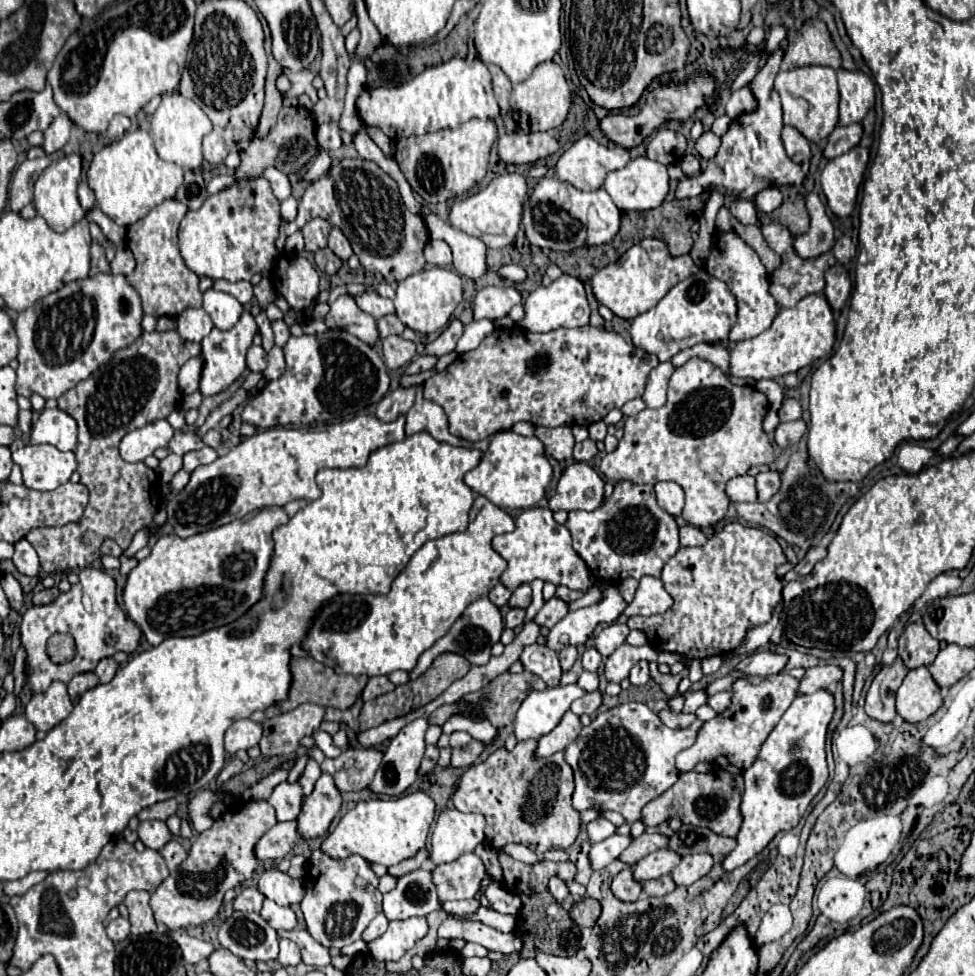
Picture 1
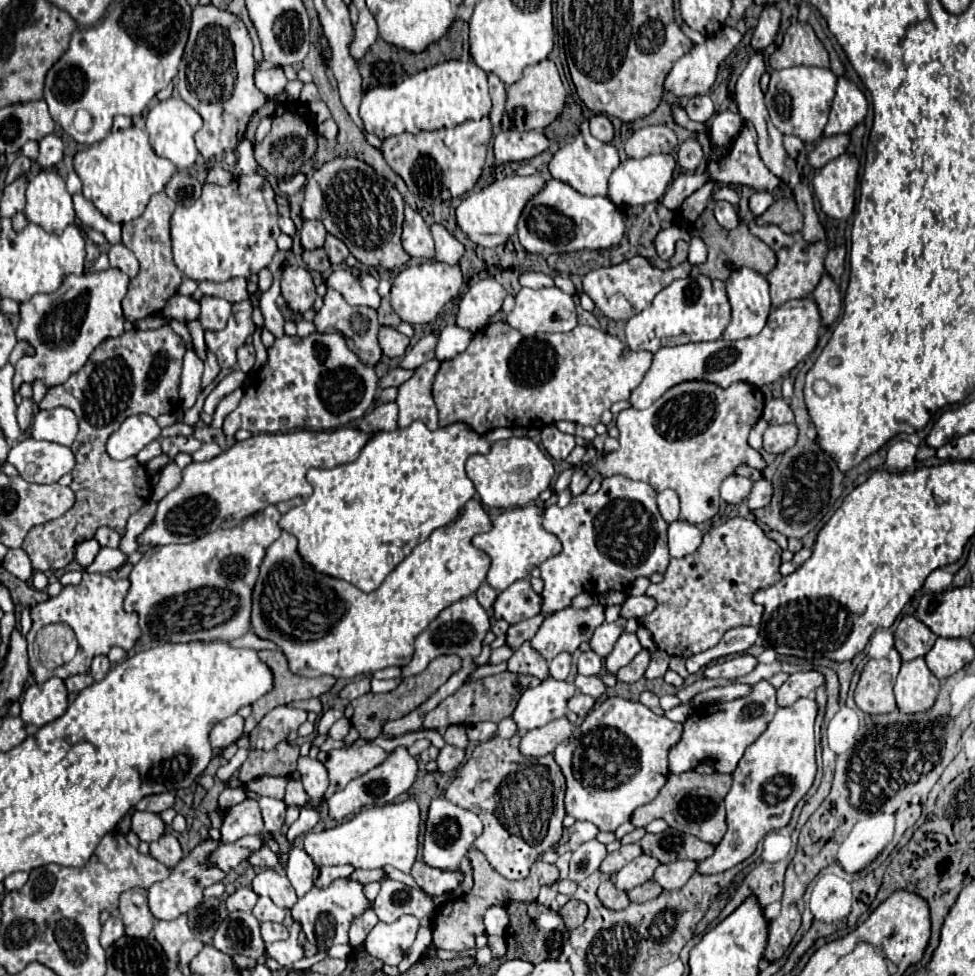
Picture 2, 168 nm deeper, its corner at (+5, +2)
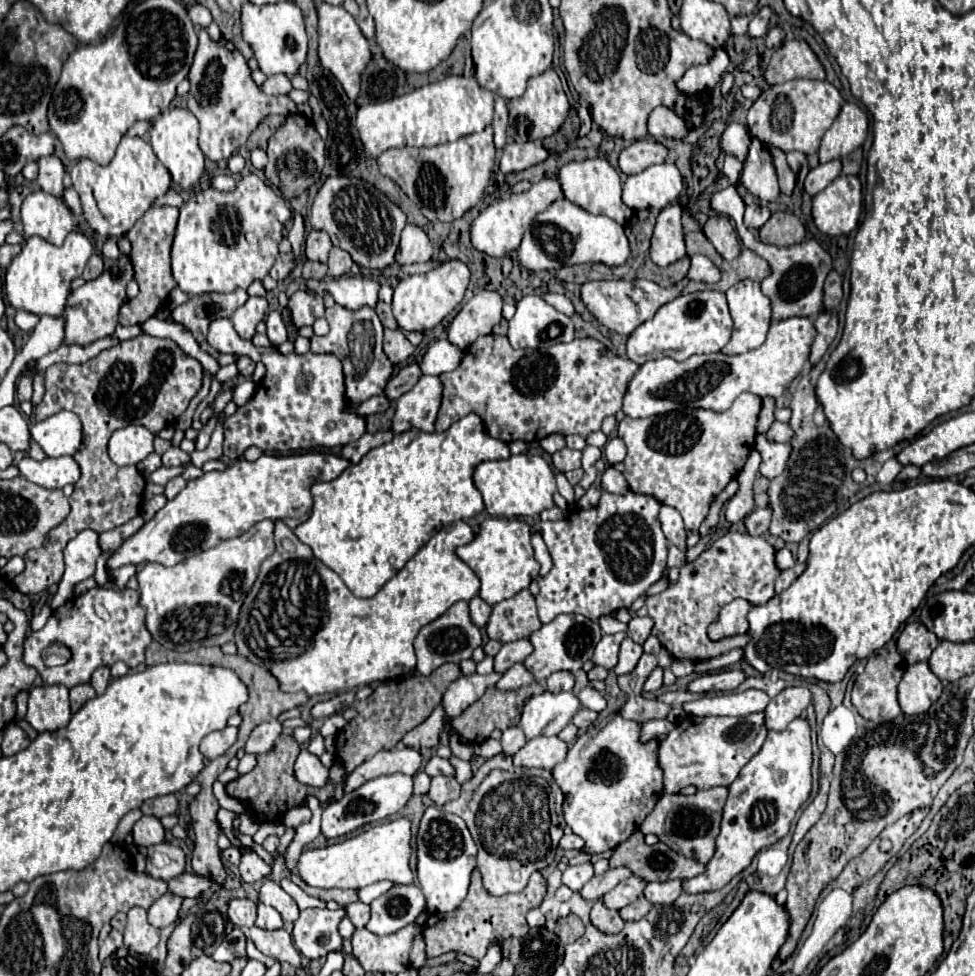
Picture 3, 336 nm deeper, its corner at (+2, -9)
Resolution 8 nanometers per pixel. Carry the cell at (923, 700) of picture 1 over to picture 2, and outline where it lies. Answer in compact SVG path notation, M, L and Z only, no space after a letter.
M923 657L905 661L895 681L897 707L903 713L919 713L933 707L939 693L939 679L929 671Z

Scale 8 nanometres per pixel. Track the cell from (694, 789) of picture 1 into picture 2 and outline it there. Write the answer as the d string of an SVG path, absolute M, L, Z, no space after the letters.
M687 771L681 775L669 775L667 785L659 791L659 795L651 803L635 809L631 823L635 827L647 827L647 823L651 823L653 819L663 819L671 829L679 829L681 833L717 845L723 839L723 833L727 829L723 795L729 791L729 785L731 785L731 777L719 773L699 775L695 771Z

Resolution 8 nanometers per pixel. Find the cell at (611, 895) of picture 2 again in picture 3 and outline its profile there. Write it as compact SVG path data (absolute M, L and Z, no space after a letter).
M598 900L590 912L590 920L596 928L600 928L606 934L616 934L624 928L624 920L620 918L618 910L610 910L606 908L606 904L602 900Z

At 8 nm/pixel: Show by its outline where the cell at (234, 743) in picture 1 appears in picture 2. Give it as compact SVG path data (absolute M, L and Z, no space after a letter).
M231 715L211 729L209 741L211 741L213 749L223 749L223 747L235 743L241 735L243 735L243 717Z

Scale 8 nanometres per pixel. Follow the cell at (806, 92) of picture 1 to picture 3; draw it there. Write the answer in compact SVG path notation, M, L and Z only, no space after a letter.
M796 78L764 90L762 96L748 110L746 126L750 134L760 138L764 144L782 148L784 152L800 150L804 154L814 154L820 146L822 136L838 116L842 104L844 98L828 80Z

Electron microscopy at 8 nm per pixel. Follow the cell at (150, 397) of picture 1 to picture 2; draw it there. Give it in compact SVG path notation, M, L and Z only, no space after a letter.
M171 327L149 331L131 329L123 333L123 337L103 341L79 373L73 373L65 383L47 389L39 409L55 409L57 403L69 407L79 419L79 433L71 447L75 449L77 465L71 473L73 483L69 485L77 501L63 517L33 527L25 537L23 549L33 563L33 571L67 567L73 561L75 545L83 539L91 539L101 525L109 525L123 535L129 515L147 503L151 495L147 469L137 463L137 459L111 459L105 451L105 443L111 431L119 429L131 415L147 413L159 417L177 409L185 351L183 339L173 333Z

